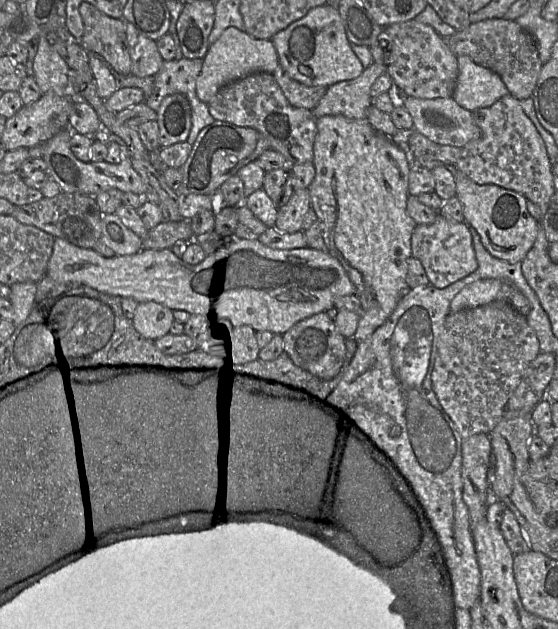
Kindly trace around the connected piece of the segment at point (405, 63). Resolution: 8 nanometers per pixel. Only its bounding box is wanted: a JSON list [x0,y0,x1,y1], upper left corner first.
[370,19,458,99]

